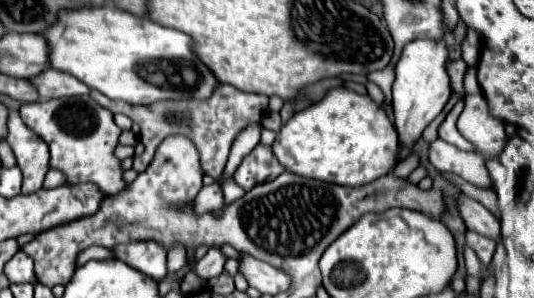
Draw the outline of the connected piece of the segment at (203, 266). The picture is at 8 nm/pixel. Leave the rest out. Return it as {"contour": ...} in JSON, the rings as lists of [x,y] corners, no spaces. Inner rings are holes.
{"contour":[[[211,248],[197,264],[195,264],[195,276],[199,276],[201,280],[209,280],[213,276],[219,276],[223,272],[225,266],[225,256],[221,254],[221,250]]]}

